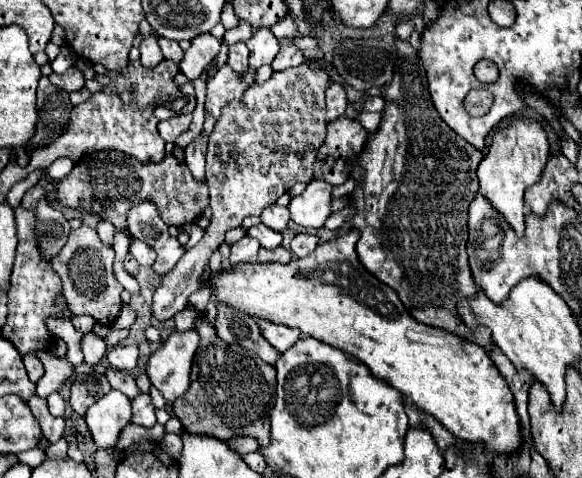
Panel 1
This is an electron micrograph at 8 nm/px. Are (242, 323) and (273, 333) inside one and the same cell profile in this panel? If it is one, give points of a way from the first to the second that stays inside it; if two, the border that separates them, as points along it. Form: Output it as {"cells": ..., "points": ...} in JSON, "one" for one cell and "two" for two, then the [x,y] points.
{"cells":"two","points":[[256,319],[257,326],[259,326],[259,330],[266,343],[271,344],[275,350],[281,353]]}

